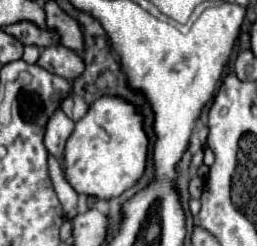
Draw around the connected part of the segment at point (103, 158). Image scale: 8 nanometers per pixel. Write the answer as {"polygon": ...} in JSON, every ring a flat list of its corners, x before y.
{"polygon":[[98,98,88,108,86,116,76,122,76,128,66,142,64,176,78,194,86,194,98,200,112,200,118,198,128,188,132,188,138,182,138,178,144,174,146,150,148,150,148,136,142,128,142,118,136,114,134,106,124,102,122,98]]}

